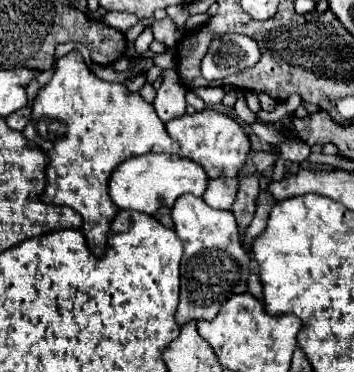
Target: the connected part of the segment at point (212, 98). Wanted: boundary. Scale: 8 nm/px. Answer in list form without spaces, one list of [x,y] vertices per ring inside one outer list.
[[[206,86],[206,88],[196,88],[194,90],[208,106],[214,106],[218,102],[222,102],[222,96],[224,96],[224,88],[220,86]]]

